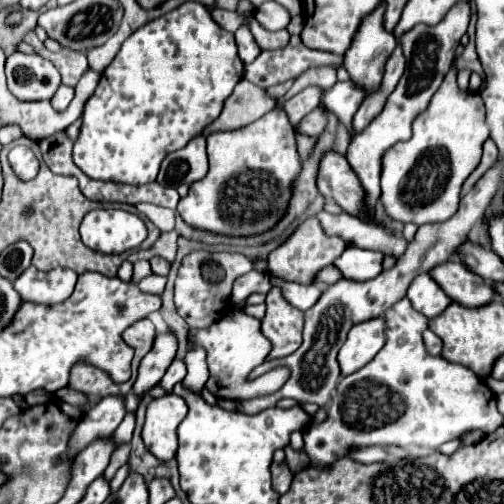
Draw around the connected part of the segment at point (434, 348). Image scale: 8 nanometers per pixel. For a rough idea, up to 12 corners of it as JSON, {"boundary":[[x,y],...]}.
{"boundary":[[432,330],[424,332],[424,346],[428,354],[438,356],[440,340]]}

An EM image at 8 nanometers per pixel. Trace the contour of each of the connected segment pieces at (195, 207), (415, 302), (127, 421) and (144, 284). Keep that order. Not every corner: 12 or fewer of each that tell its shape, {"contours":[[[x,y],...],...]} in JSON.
{"contours":[[[284,112],[210,134],[188,226],[256,236],[302,170]],[[430,274],[408,288],[412,308],[436,318],[452,302]],[[134,412],[124,416],[124,422],[112,434],[110,442],[120,448],[130,442],[134,432]],[[150,274],[138,288],[146,294],[162,294],[166,286],[164,276]]]}

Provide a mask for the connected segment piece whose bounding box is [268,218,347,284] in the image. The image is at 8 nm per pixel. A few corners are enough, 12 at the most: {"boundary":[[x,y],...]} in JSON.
{"boundary":[[308,218],[268,256],[268,272],[312,284],[347,248]]}

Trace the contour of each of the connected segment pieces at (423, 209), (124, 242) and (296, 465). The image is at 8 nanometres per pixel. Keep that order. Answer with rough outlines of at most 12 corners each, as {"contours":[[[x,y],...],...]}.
{"contours":[[[452,68],[382,158],[382,204],[444,222],[488,138]],[[90,210],[80,224],[86,246],[124,252],[148,232],[140,216]],[[286,452],[286,466],[296,474],[304,470],[310,460],[304,452]]]}

